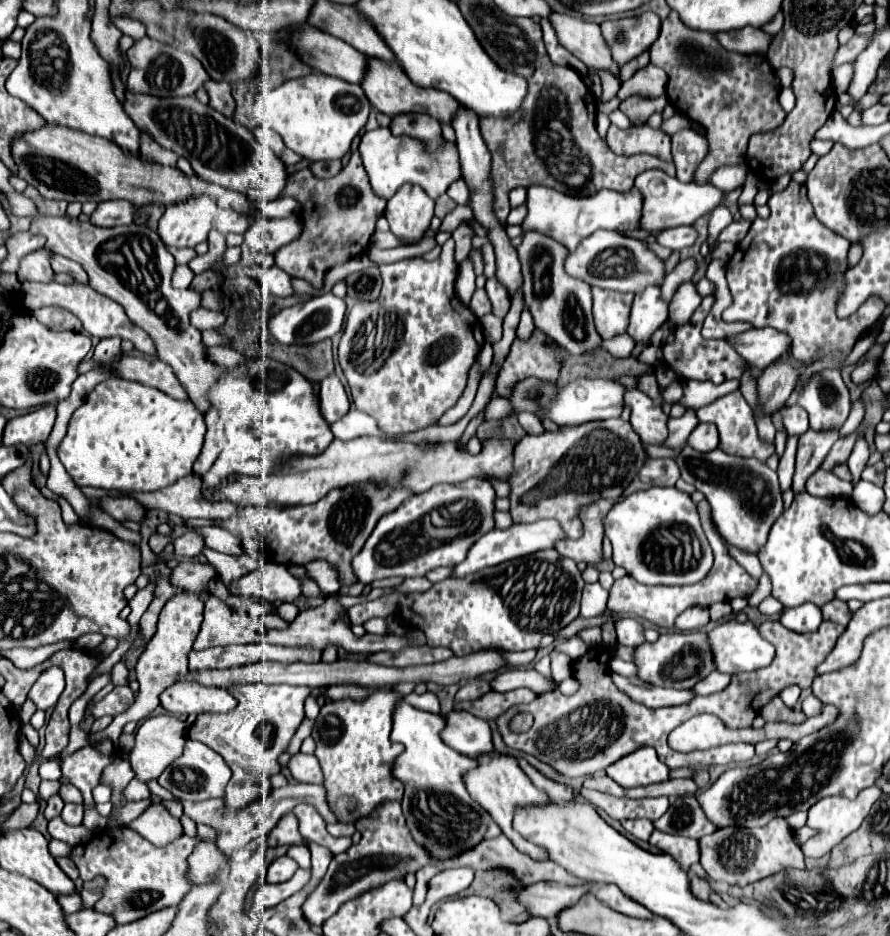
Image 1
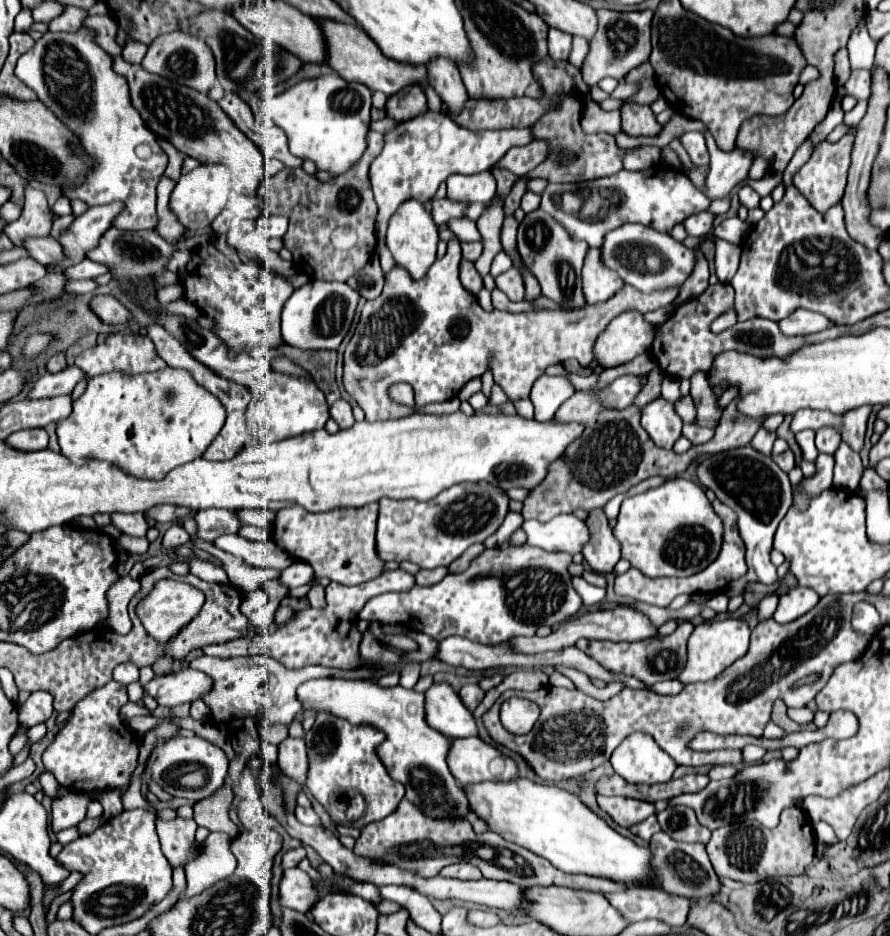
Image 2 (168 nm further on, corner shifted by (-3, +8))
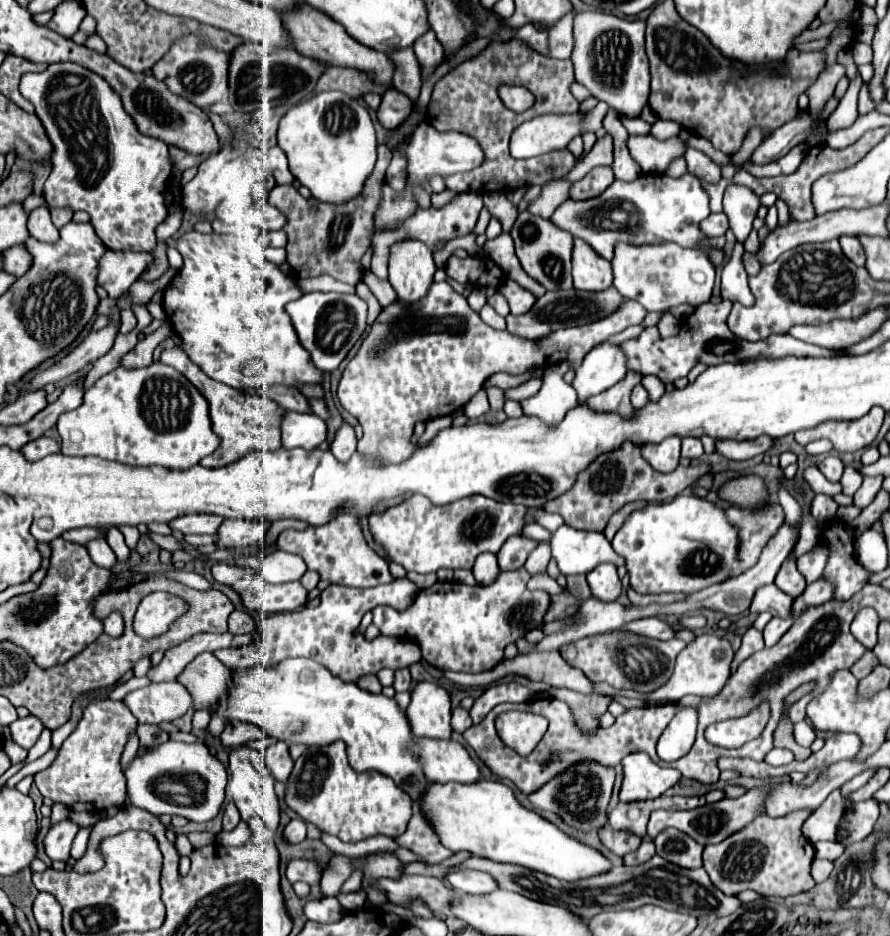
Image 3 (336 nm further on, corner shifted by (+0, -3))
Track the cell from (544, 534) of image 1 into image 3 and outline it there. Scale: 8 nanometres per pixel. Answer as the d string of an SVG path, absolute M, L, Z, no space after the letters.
M560 526L550 538L552 558L562 574L588 574L602 562L614 562L622 566L624 560L612 550L602 532L574 530L572 526Z

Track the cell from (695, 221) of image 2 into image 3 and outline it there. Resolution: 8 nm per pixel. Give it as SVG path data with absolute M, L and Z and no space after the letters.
M724 212L720 214L710 214L706 220L700 222L700 230L704 232L704 236L708 238L716 238L716 236L724 236L728 230L728 218Z

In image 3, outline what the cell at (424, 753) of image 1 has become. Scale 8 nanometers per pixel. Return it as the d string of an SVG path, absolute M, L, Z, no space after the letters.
M306 658L284 660L272 670L270 668L248 668L248 670L232 670L232 672L234 672L234 678L232 678L228 698L222 704L222 708L216 710L220 716L258 724L268 736L284 740L288 744L302 742L306 746L324 746L324 744L342 740L348 746L348 758L354 770L358 772L376 770L380 774L390 776L398 788L410 794L414 802L420 802L428 786L432 784L422 772L420 758L414 754L416 738L412 734L410 720L406 718L404 710L398 706L394 698L386 698L384 694L370 694L358 688L358 684L342 682L340 678L334 678L322 664L314 660L306 660Z

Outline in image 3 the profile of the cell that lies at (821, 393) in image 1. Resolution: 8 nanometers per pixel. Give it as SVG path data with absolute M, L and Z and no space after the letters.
M826 456L826 458L818 464L818 468L820 468L820 472L822 472L828 480L838 482L838 480L840 480L840 476L842 476L844 464L842 464L842 460L840 460L840 458L836 458L836 456Z

